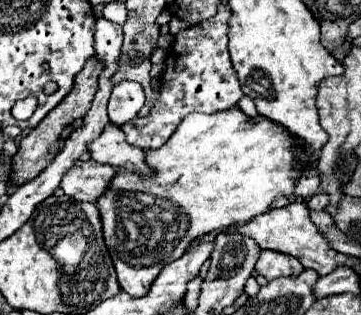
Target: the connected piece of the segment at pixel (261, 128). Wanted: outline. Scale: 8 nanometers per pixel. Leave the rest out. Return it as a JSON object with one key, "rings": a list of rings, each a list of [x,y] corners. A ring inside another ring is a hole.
{"rings":[[[231,108],[213,114],[189,114],[189,118],[185,118],[185,122],[181,122],[181,126],[173,132],[173,138],[169,138],[161,150],[151,150],[145,158],[147,164],[157,170],[155,178],[137,178],[127,170],[119,170],[107,192],[97,202],[103,220],[105,244],[113,258],[119,286],[133,298],[145,296],[153,278],[161,272],[161,266],[181,258],[197,236],[229,228],[235,222],[245,224],[269,210],[273,200],[279,196],[293,202],[295,182],[307,170],[309,164],[303,162],[309,162],[311,152],[293,138],[285,126],[271,122],[261,114],[251,118],[239,108]]]}

